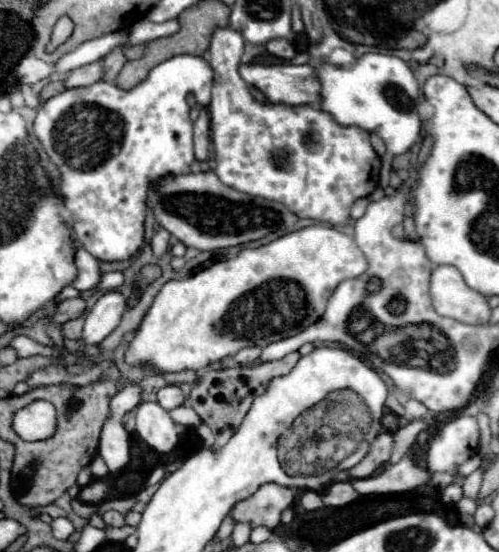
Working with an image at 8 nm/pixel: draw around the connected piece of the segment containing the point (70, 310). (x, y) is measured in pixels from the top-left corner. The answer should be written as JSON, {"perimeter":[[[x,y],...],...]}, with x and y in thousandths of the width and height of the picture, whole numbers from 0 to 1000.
{"perimeter":[[[146,540],[146,543],[126,543],[114,551],[114,565],[106,572],[106,580],[114,587],[126,587],[134,580],[158,576],[162,569],[170,569],[170,543],[166,540]]]}

